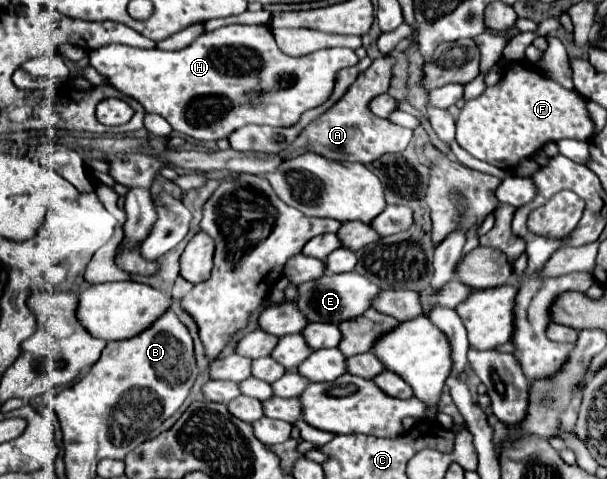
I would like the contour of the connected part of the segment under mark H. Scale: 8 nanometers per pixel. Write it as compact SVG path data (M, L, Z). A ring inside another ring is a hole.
M235 24L235 26L217 28L213 32L205 32L193 44L177 52L163 52L159 48L141 50L123 44L119 46L111 44L99 50L91 50L89 62L121 94L135 98L145 108L145 114L163 116L175 132L191 136L195 140L219 140L219 138L227 138L231 132L247 124L293 126L305 110L317 108L329 98L337 72L345 66L357 64L359 58L349 48L317 50L301 58L291 58L277 48L269 26Z

